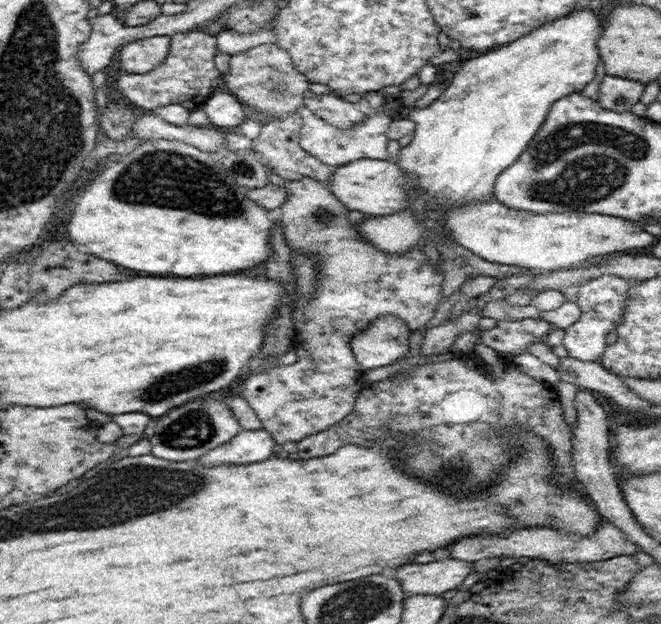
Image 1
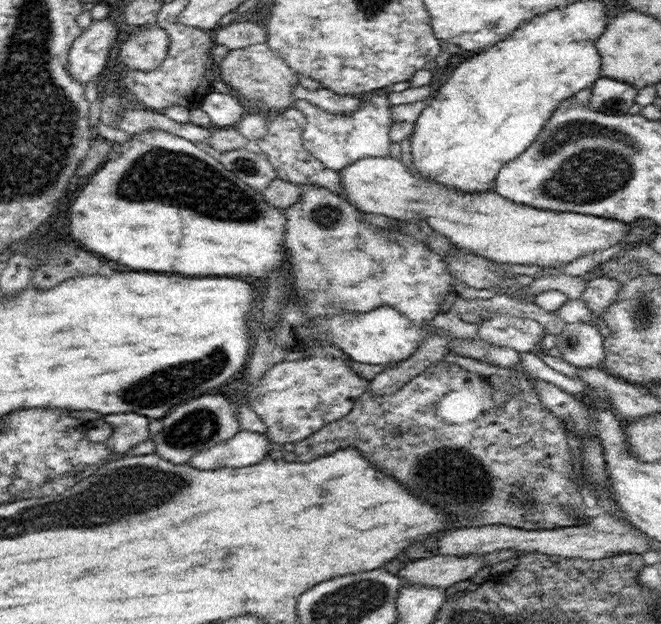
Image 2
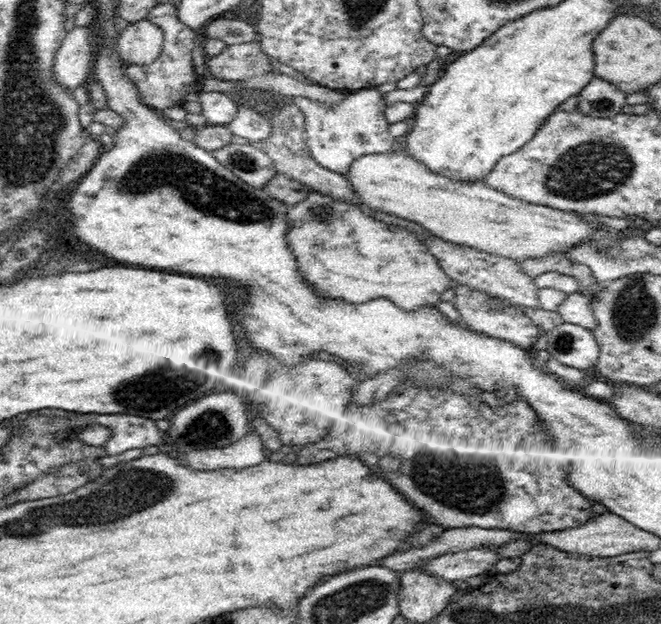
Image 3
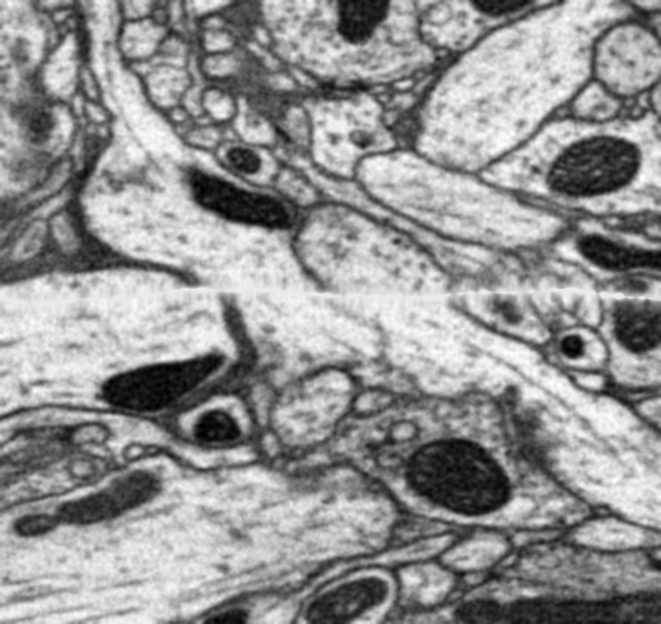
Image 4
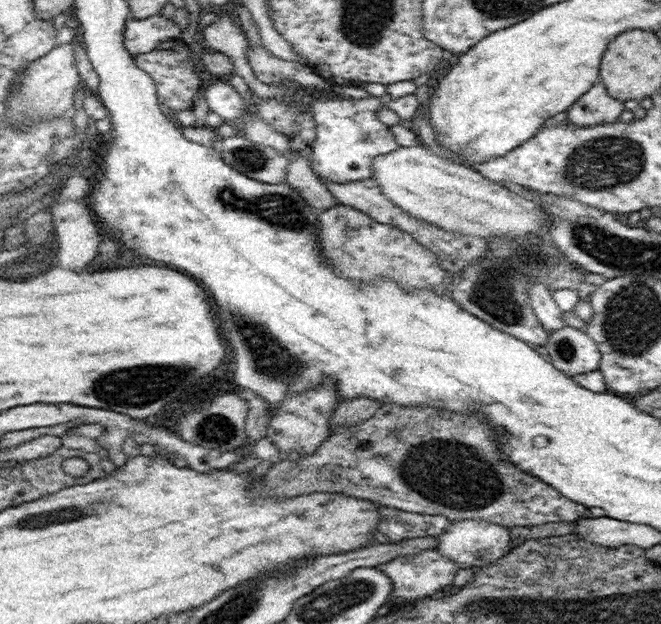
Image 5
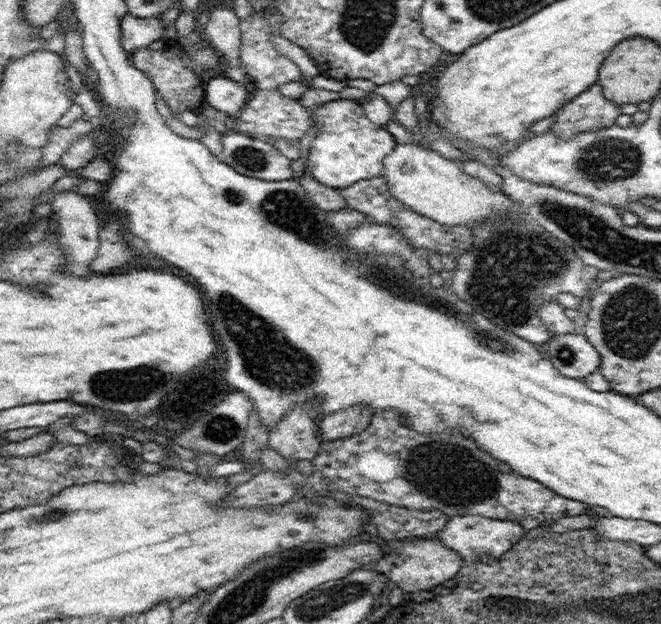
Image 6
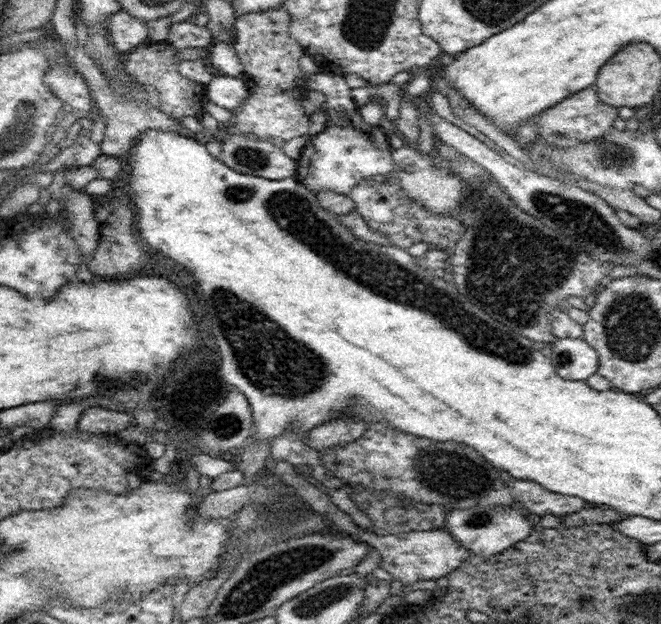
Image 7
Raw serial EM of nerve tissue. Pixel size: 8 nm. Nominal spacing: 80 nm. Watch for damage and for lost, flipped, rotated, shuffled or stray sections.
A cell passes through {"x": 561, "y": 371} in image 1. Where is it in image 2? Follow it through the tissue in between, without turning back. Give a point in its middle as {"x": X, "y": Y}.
{"x": 631, "y": 403}

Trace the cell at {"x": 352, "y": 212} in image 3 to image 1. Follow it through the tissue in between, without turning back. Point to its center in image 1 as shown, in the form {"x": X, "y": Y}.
{"x": 357, "y": 284}

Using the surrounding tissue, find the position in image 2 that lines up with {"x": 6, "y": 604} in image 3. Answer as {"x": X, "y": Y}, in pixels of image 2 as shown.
{"x": 1, "y": 603}

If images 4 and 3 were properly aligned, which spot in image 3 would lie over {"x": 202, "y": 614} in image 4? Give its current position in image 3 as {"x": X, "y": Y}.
{"x": 201, "y": 615}

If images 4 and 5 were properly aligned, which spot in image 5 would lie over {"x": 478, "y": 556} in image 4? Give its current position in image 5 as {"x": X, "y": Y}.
{"x": 472, "y": 556}

